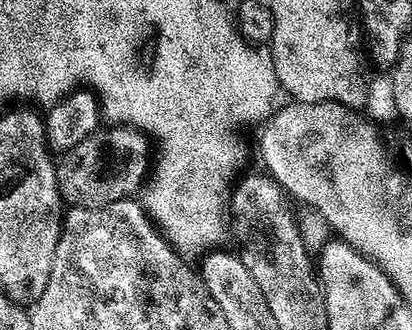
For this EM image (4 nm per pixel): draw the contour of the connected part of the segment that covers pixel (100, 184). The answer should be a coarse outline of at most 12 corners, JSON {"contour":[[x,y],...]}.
{"contour":[[124,128],[124,158],[93,136],[56,162],[69,207],[102,208],[141,189],[145,135]]}

